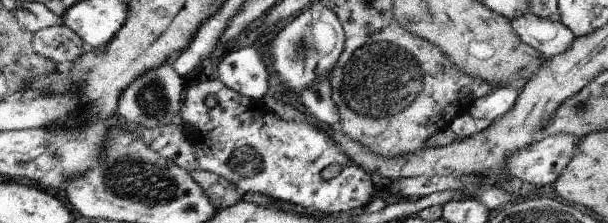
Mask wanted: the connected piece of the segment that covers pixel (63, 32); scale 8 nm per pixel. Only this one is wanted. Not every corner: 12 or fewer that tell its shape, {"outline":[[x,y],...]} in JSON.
{"outline":[[64,24],[34,33],[33,49],[54,64],[76,60],[84,41]]}

